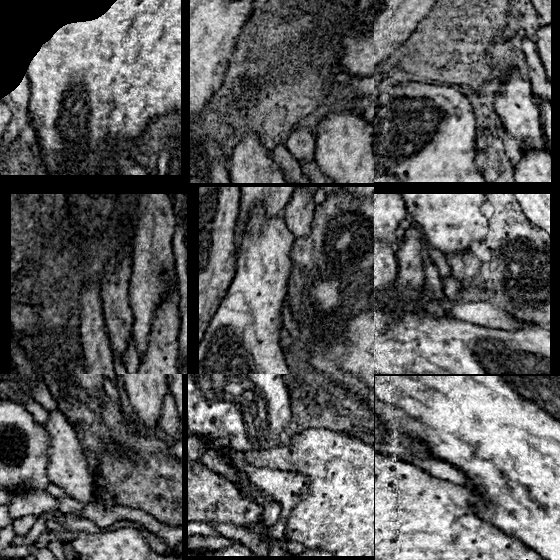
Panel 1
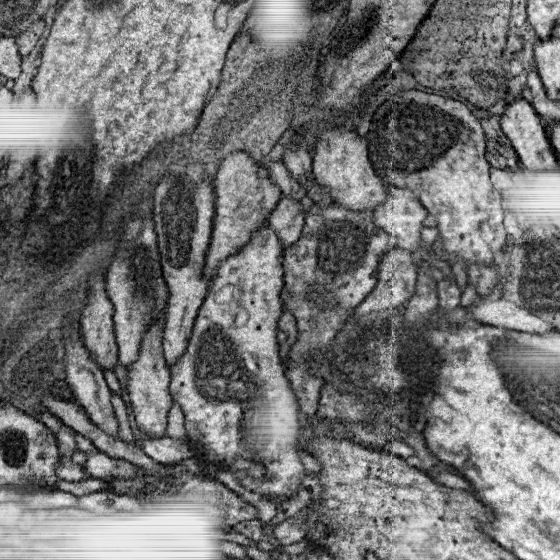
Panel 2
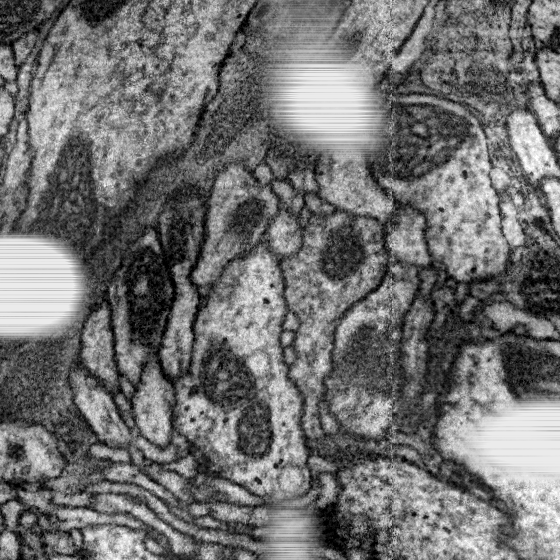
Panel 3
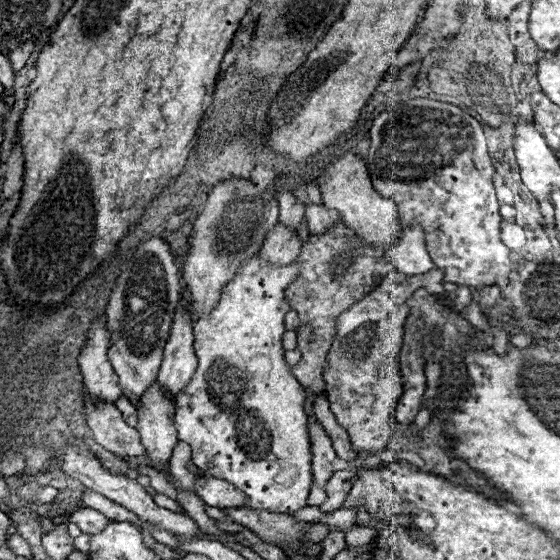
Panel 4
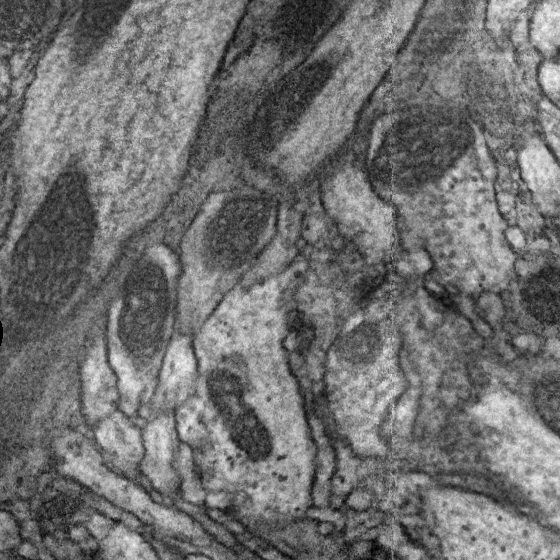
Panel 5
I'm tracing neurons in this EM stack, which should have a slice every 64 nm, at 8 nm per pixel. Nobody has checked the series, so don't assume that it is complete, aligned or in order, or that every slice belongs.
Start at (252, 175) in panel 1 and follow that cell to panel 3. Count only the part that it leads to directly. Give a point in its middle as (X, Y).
(239, 211)

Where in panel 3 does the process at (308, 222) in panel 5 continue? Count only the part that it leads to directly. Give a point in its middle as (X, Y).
(317, 206)

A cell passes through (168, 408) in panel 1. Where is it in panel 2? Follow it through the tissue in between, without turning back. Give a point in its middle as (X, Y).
(175, 429)

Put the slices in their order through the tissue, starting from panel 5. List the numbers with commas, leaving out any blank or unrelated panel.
5, 4, 3, 2, 1

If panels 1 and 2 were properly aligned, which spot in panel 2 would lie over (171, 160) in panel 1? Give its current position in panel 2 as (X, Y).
(169, 174)

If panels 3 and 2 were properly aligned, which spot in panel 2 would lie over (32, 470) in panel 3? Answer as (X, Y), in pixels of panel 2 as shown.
(32, 470)

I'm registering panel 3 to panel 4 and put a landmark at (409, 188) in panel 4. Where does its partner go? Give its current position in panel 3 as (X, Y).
(409, 188)

